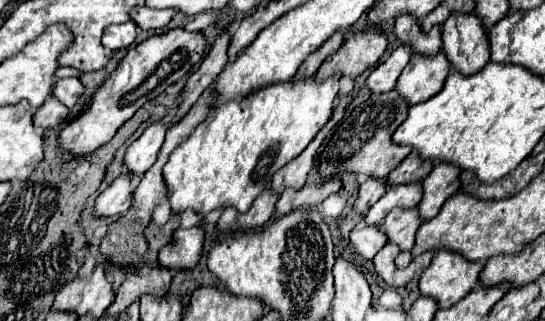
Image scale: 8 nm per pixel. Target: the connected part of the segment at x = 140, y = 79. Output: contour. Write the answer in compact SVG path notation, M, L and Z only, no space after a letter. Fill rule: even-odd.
M176 27L162 35L148 37L134 49L128 49L126 57L120 61L116 71L92 95L92 101L82 111L82 115L62 129L58 137L62 147L76 155L84 155L108 143L114 137L116 129L124 121L128 121L146 101L158 97L168 85L176 83L180 77L190 73L192 67L204 57L204 51L206 37L200 31L186 31L184 27Z

